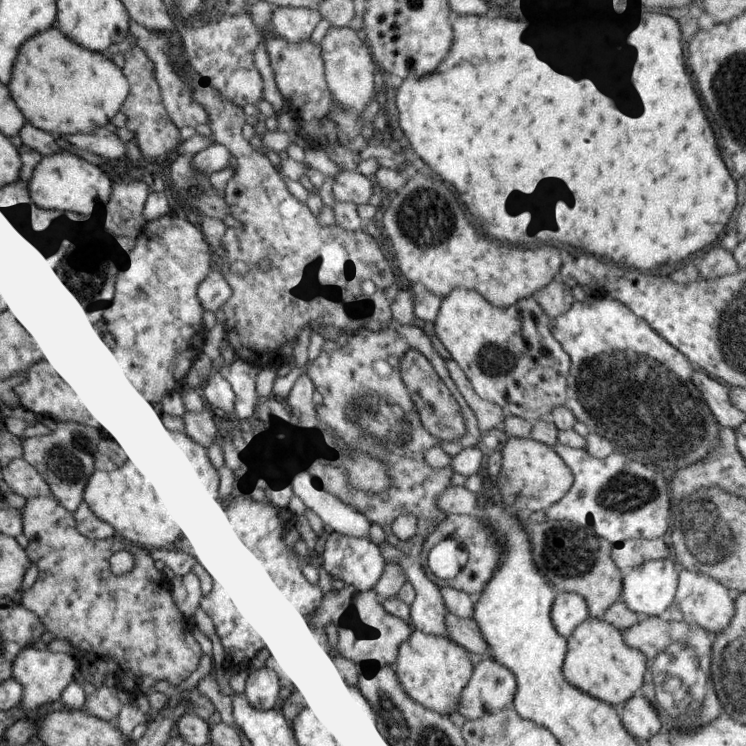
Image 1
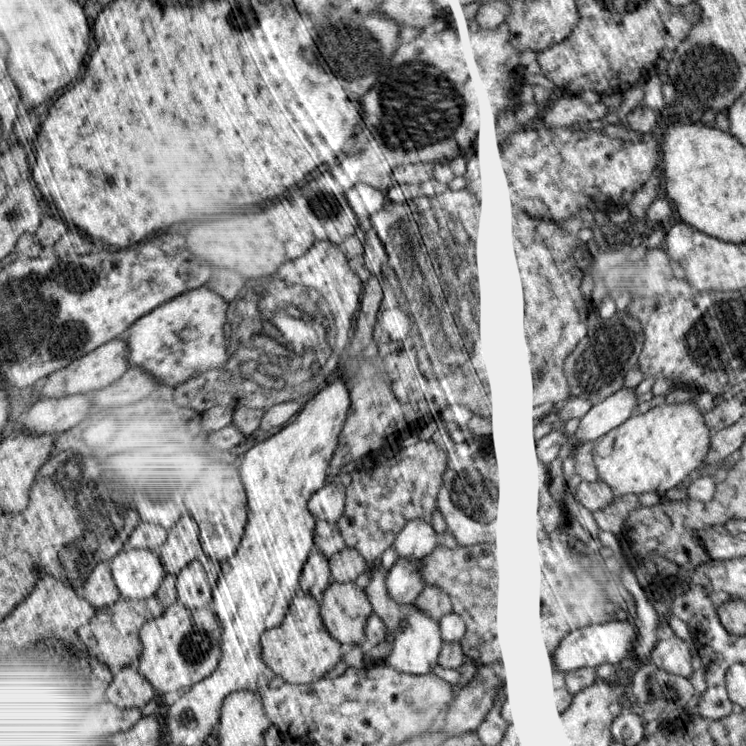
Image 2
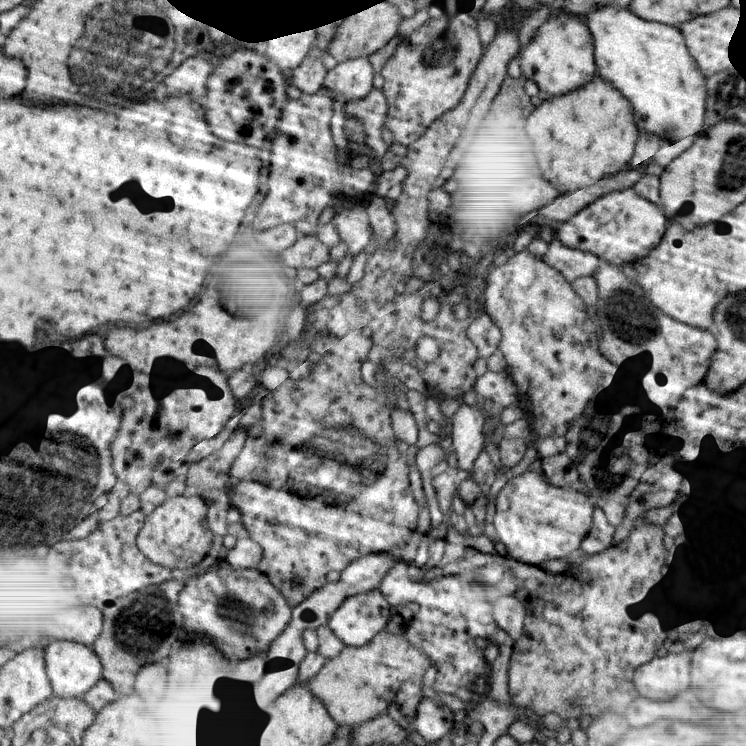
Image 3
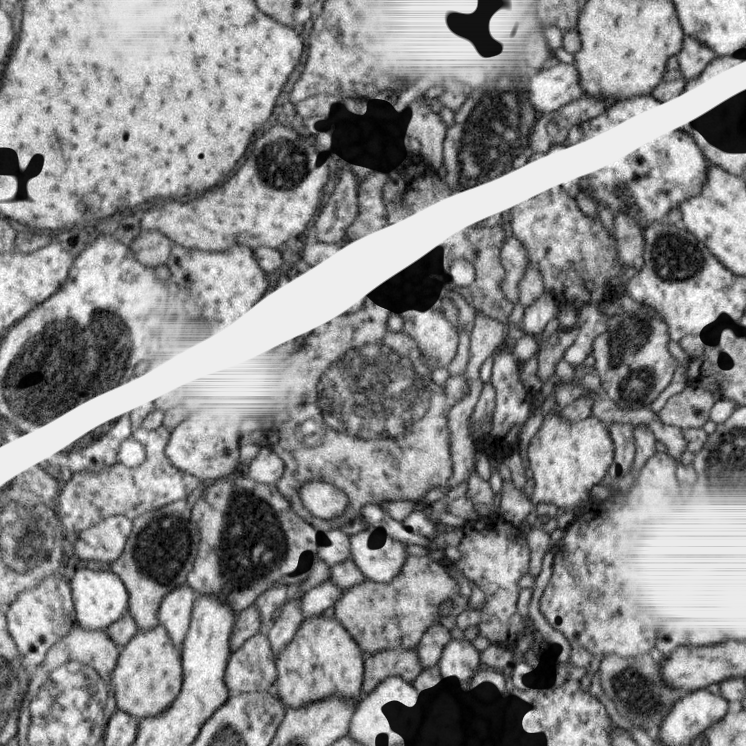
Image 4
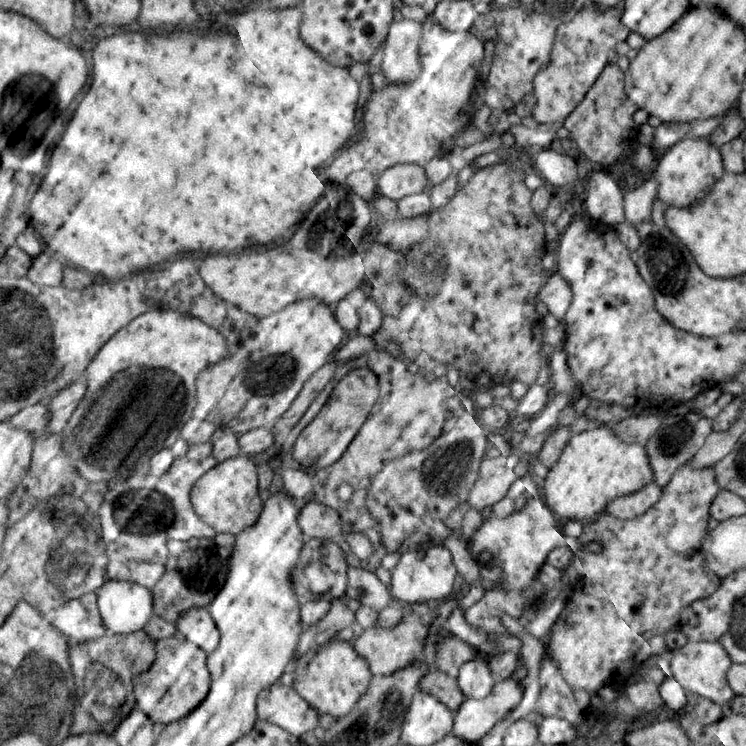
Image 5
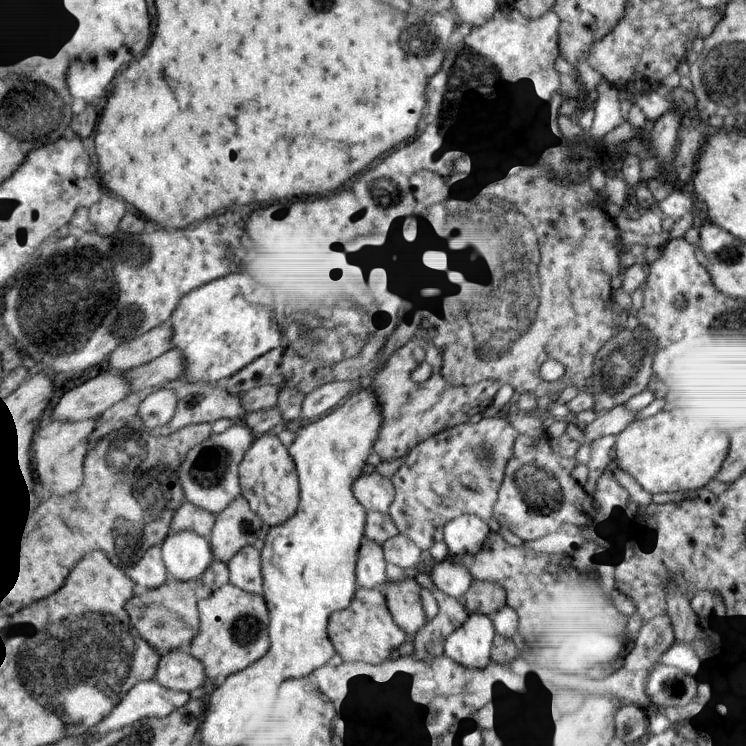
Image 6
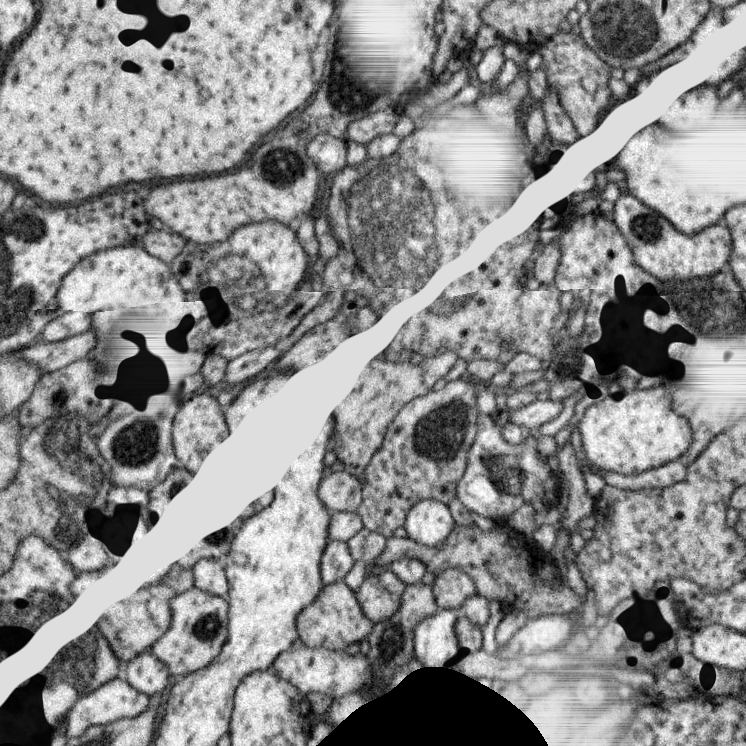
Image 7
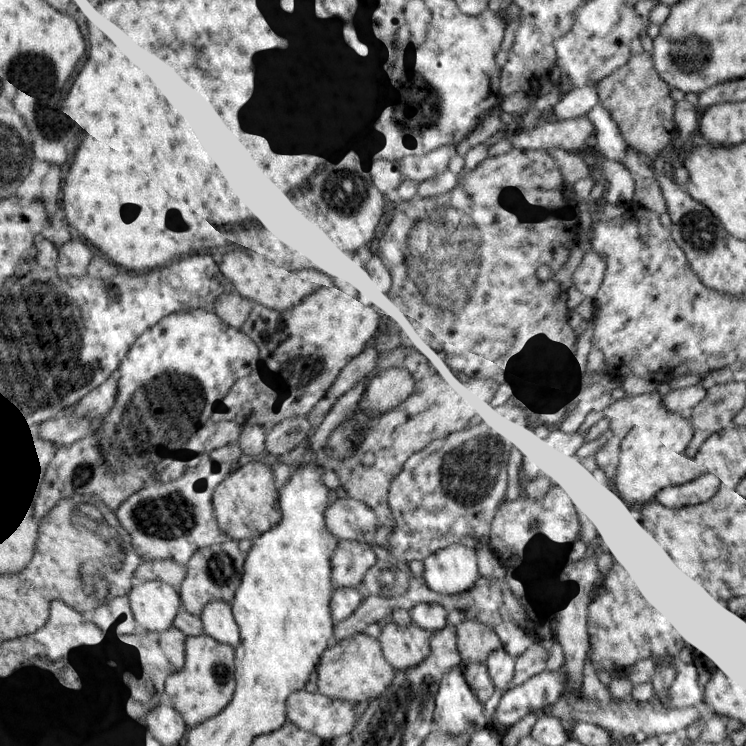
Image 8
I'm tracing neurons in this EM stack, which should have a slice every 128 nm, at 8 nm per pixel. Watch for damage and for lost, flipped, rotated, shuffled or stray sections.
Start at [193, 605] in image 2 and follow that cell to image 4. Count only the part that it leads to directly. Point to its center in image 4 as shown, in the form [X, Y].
[177, 611]

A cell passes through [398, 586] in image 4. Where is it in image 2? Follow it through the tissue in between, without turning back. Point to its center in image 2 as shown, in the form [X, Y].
[346, 610]

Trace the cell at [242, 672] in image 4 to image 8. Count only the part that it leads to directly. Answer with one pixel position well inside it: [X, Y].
[329, 719]

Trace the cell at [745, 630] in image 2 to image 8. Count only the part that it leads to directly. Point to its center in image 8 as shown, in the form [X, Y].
[693, 560]

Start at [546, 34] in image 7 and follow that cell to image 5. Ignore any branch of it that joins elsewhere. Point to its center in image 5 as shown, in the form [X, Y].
[580, 55]

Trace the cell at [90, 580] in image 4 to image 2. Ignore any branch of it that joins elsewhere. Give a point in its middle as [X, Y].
[141, 575]

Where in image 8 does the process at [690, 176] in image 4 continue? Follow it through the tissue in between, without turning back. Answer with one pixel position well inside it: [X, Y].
[727, 125]

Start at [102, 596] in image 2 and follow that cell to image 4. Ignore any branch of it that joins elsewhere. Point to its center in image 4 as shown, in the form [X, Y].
[41, 617]

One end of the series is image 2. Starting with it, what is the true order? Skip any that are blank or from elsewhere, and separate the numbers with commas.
2, 6, 7, 8, 5, 1, 3, 4

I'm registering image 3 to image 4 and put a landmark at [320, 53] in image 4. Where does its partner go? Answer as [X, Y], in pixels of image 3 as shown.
[275, 181]

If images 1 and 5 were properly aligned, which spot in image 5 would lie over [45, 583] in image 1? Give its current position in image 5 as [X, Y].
[689, 569]

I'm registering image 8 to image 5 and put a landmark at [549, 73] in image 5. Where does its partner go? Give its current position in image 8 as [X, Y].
[567, 56]

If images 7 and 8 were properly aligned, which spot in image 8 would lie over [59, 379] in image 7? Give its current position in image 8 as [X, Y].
[94, 450]

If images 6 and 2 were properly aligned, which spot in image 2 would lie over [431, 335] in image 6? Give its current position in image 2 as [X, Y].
[374, 352]

